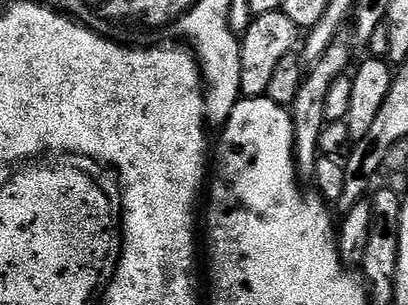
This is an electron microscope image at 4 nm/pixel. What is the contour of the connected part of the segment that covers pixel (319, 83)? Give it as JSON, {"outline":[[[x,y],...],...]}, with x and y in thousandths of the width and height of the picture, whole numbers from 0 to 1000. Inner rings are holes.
{"outline":[[[836,108],[824,131],[789,174],[784,193],[762,210],[760,230],[748,243],[745,275],[730,292],[725,334],[711,354],[716,407],[721,410],[721,502],[725,505],[725,570],[738,590],[762,590],[772,567],[775,528],[787,515],[784,452],[789,423],[804,400],[799,384],[799,305],[809,305],[809,279],[828,266],[833,246],[846,243],[865,216],[863,177],[868,157],[850,111]]]}

